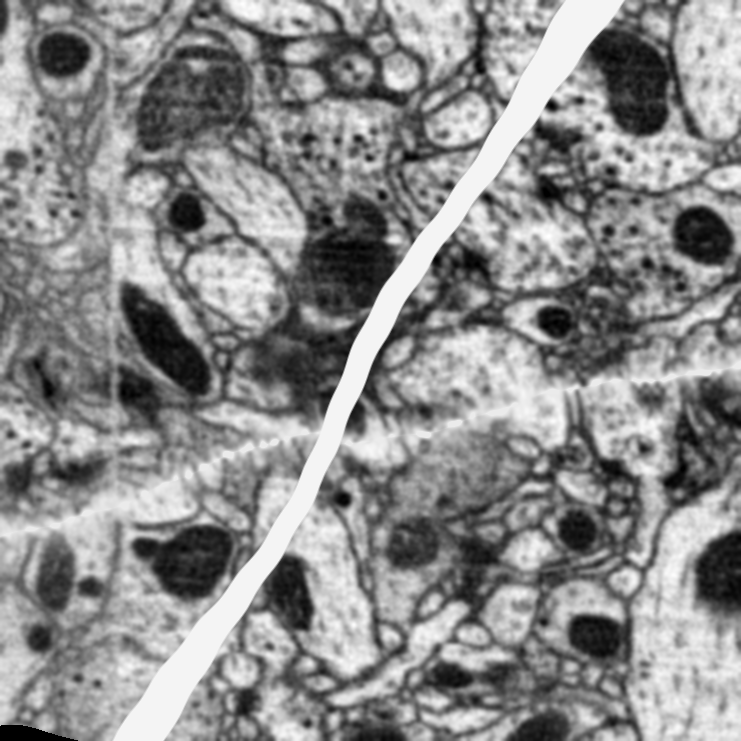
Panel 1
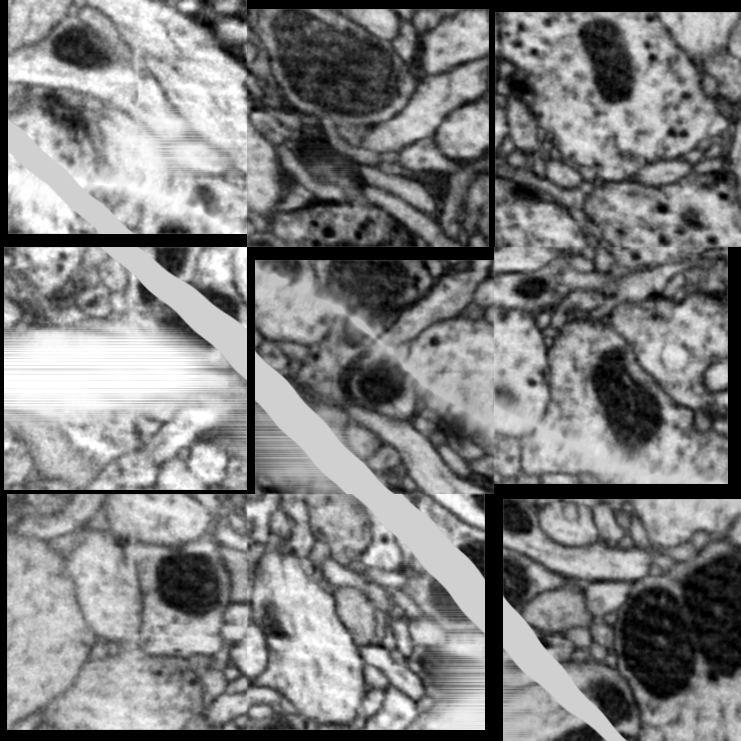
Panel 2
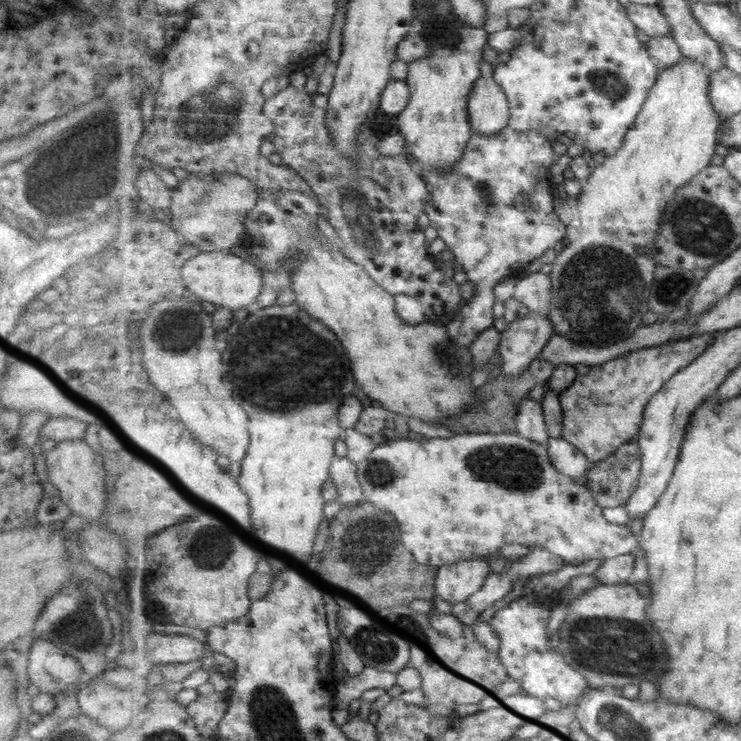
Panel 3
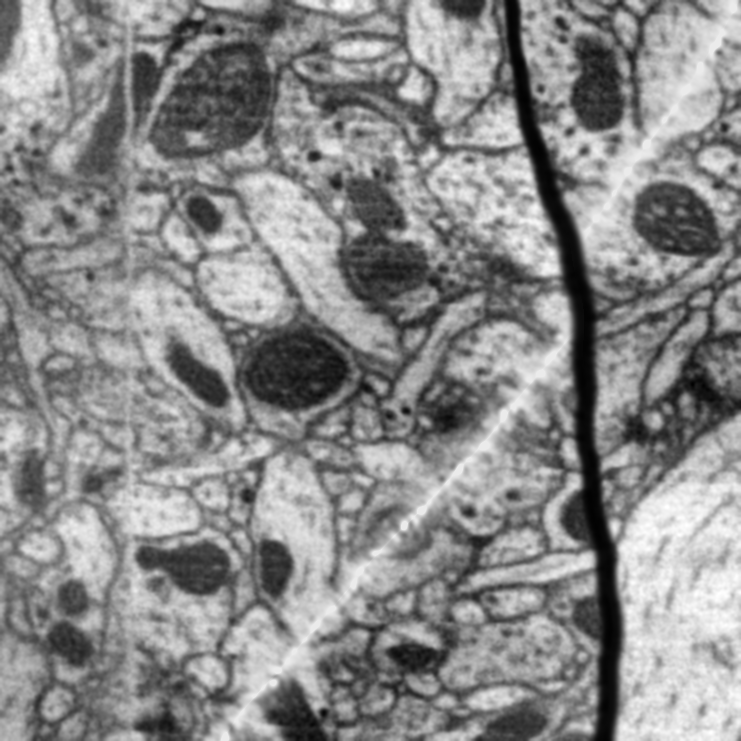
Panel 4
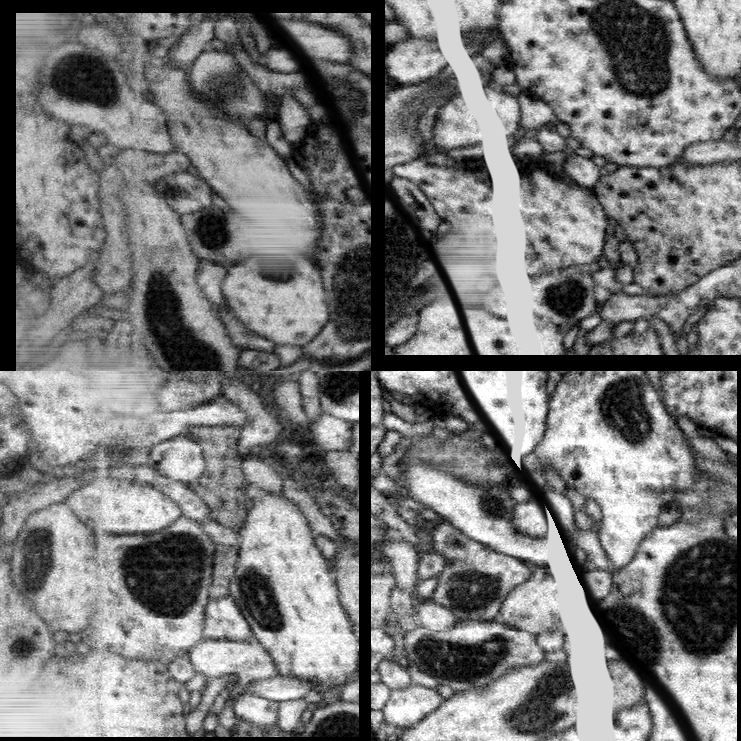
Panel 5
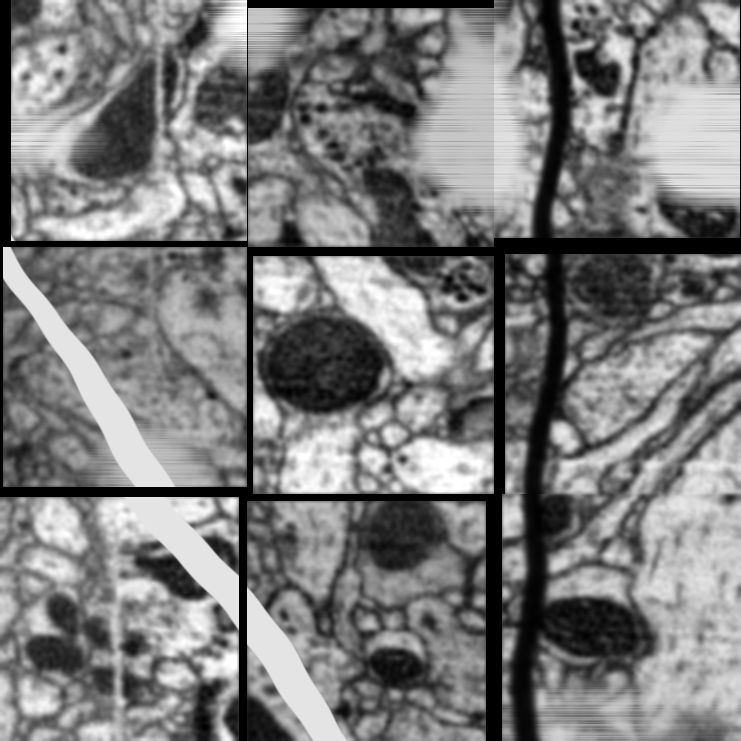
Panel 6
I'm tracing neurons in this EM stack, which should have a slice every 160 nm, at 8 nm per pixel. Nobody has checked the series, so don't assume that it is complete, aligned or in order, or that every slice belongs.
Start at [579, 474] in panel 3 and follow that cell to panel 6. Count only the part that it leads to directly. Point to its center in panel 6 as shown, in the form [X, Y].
[564, 437]

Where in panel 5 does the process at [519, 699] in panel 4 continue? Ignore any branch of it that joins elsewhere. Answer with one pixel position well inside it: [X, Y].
[407, 707]

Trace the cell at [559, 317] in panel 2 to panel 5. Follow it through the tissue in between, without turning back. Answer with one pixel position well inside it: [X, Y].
[737, 280]

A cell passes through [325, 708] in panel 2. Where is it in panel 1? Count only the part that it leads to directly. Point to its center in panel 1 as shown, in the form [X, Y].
[315, 589]

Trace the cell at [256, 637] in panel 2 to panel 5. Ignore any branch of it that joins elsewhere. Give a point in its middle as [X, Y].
[215, 658]

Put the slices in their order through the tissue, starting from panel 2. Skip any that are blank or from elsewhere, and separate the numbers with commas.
2, 5, 1, 4, 6, 3

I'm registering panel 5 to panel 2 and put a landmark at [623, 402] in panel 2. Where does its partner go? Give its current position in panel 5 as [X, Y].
[626, 428]

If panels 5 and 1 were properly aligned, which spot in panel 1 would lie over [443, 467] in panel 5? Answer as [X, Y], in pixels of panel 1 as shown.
[461, 480]

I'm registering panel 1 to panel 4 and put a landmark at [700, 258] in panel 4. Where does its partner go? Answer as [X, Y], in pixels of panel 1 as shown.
[724, 272]

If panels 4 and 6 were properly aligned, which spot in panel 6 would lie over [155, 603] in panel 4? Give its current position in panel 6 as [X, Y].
[141, 609]

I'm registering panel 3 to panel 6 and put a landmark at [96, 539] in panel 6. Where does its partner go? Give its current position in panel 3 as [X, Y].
[122, 512]

